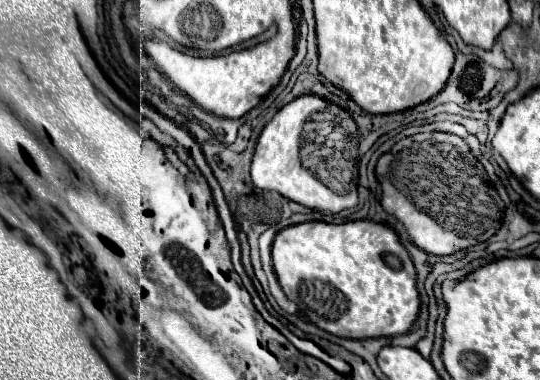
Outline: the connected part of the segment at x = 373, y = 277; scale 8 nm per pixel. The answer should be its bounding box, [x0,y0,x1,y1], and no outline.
[273,221,419,337]

